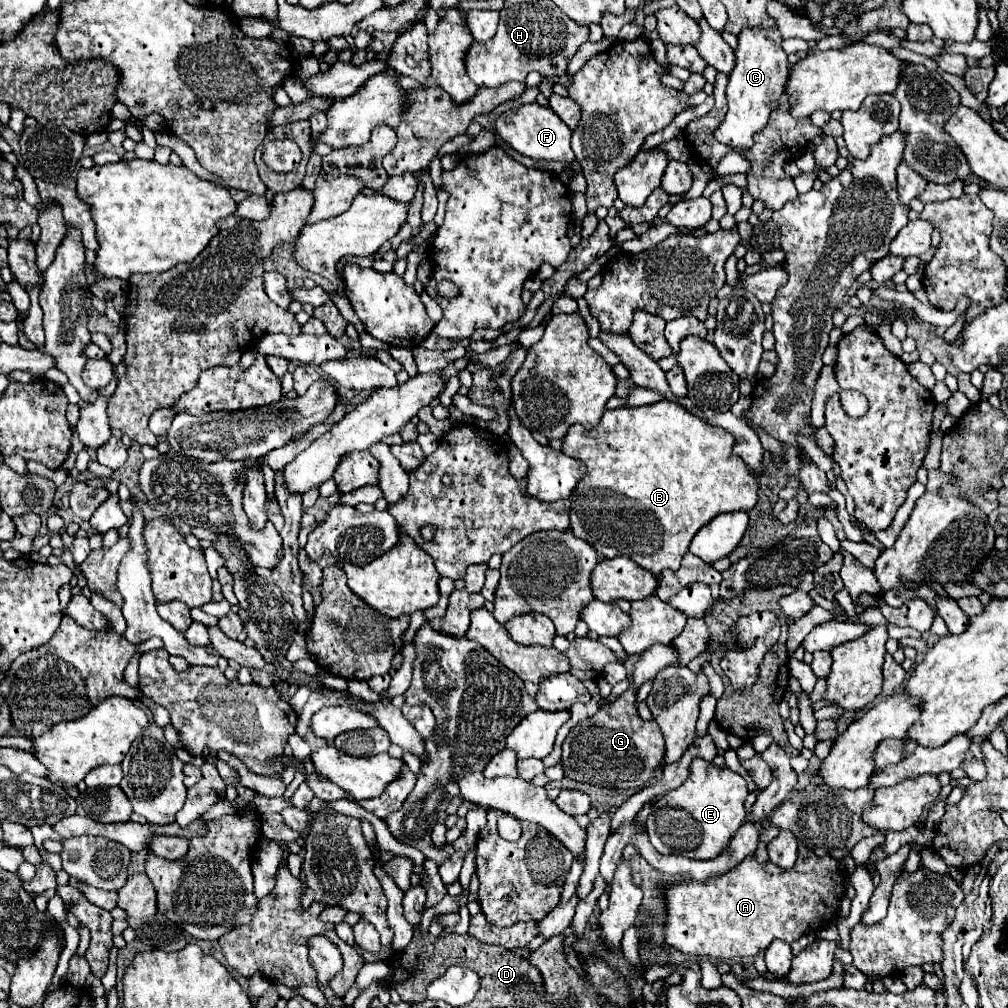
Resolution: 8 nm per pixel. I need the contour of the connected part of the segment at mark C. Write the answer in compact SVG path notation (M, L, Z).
M743 28L737 36L737 62L733 72L729 74L729 86L727 86L727 100L729 100L729 112L715 130L715 138L721 144L727 144L731 148L747 150L753 144L753 134L759 132L767 120L773 108L777 106L779 96L785 92L787 76L789 76L789 62L787 54L781 48L781 34L779 30L765 30L765 28Z

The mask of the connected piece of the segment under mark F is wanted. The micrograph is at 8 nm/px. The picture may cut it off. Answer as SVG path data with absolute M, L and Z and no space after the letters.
M537 102L527 104L523 108L511 108L497 118L497 134L519 154L529 156L533 160L553 160L553 162L565 162L571 164L575 160L575 154L571 150L571 130L563 124L563 120L549 108L539 106Z

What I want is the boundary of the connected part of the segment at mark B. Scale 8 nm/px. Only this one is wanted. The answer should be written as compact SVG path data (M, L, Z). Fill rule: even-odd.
M671 400L643 408L605 410L593 430L585 430L579 424L571 426L563 438L563 452L587 466L587 474L571 494L571 532L593 544L597 554L625 554L655 576L665 568L677 570L701 526L723 512L749 512L759 502L759 480L733 452L733 446L733 434L707 424Z

